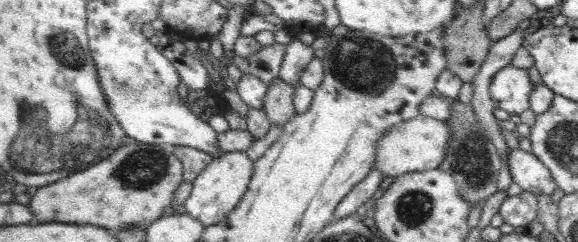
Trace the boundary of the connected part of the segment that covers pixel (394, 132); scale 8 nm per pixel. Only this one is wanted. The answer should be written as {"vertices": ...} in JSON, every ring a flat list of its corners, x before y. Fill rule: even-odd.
{"vertices":[[423,114,403,120,389,128,377,144,373,168,381,171,383,176,396,177,408,172,421,172,425,169,437,169,445,160,445,152,451,140,451,127,447,121,437,120]]}

